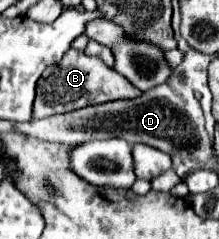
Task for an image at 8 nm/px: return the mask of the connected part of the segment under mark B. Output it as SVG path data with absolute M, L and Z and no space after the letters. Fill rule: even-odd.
M69 48L61 62L53 68L47 68L37 82L37 98L33 104L33 118L45 118L61 112L69 112L73 108L83 108L85 104L99 104L105 100L119 100L119 98L135 98L141 90L133 88L129 80L125 80L119 72L105 66L103 60L85 56L83 52Z

